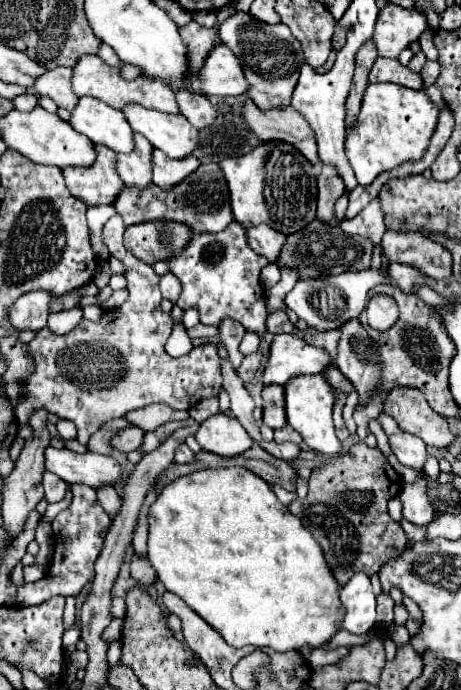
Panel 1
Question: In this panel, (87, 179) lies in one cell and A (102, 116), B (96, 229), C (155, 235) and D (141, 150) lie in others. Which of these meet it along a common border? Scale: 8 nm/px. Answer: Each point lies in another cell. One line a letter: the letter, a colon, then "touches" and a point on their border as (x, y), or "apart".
A: touches (106, 147)
B: touches (100, 204)
C: apart
D: touches (117, 171)

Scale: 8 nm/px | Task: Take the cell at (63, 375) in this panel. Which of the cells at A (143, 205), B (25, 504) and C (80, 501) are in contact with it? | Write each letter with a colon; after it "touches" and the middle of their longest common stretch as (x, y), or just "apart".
A: touches (121, 219)
B: touches (35, 409)
C: apart

